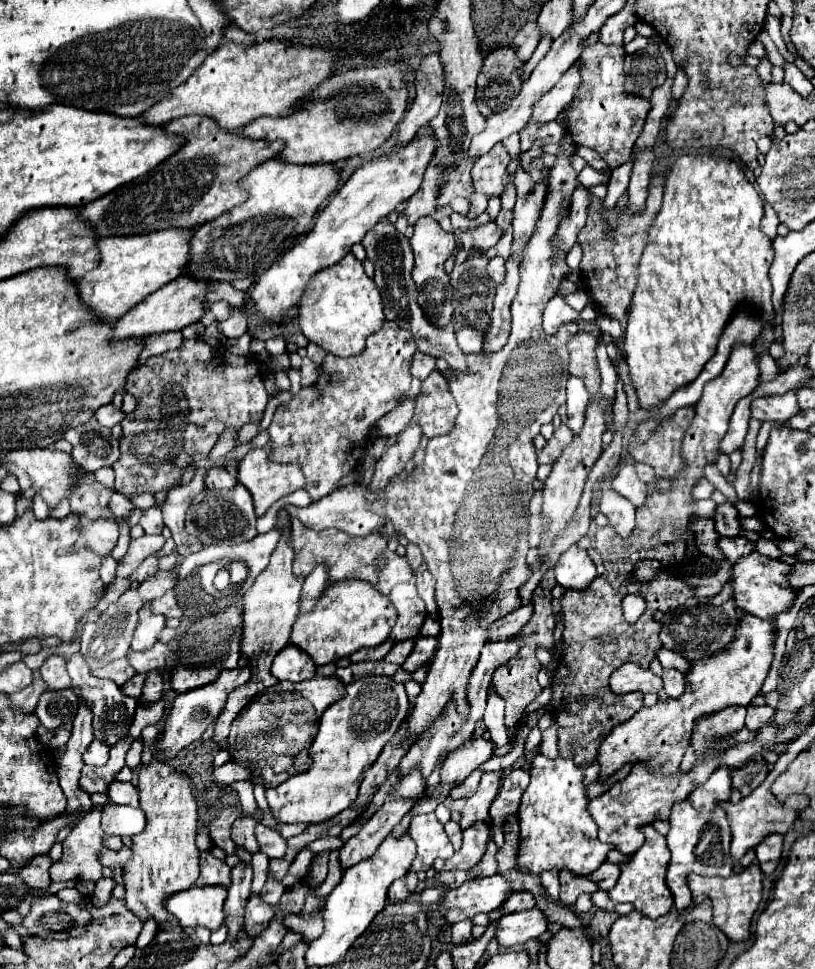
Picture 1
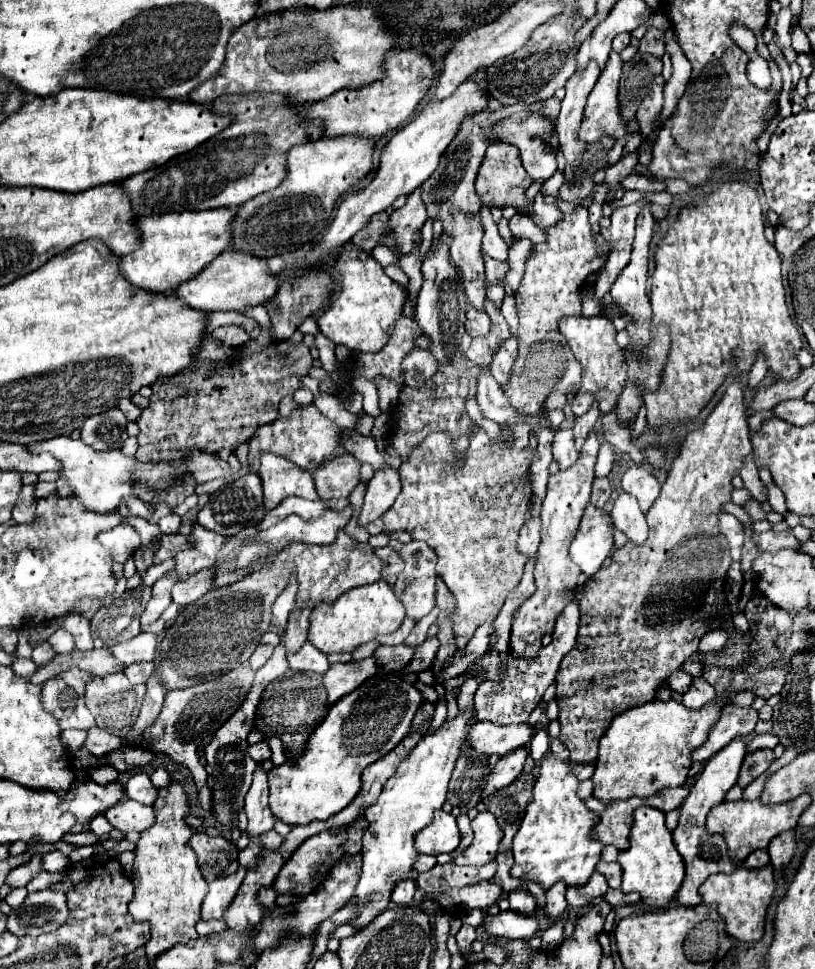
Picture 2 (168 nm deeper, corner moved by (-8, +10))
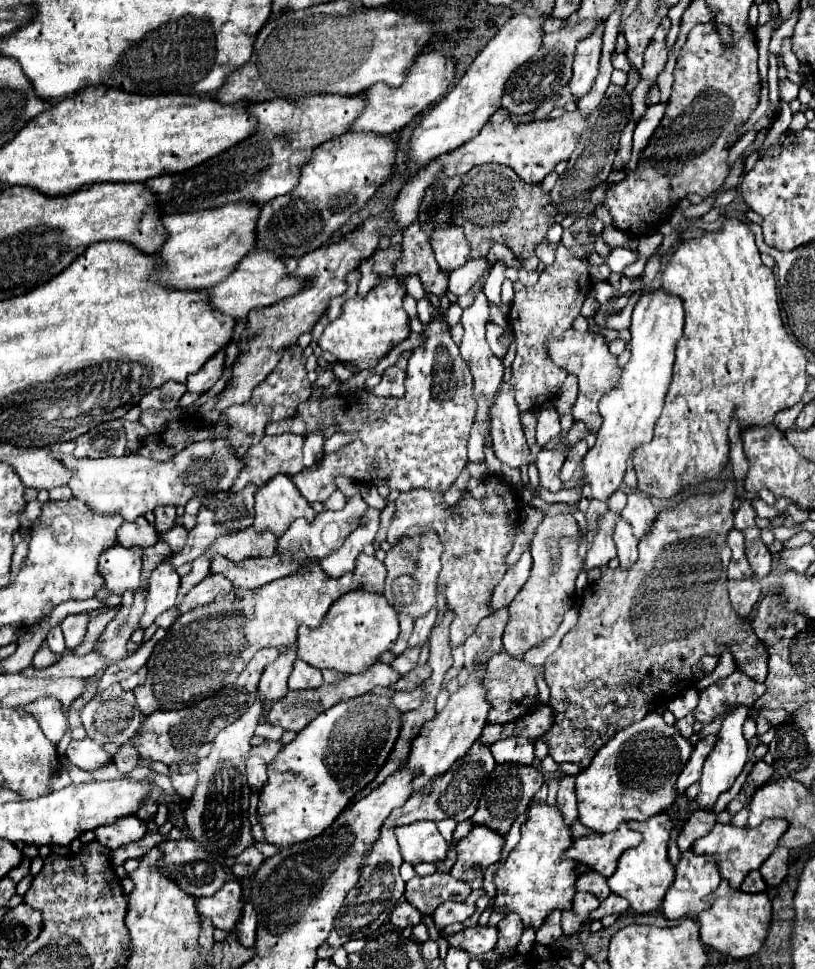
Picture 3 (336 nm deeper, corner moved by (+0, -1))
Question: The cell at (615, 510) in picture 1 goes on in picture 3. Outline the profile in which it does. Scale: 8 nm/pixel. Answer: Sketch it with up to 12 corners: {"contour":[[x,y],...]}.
{"contour":[[624,518],[616,522],[614,542],[620,566],[638,558],[638,540]]}

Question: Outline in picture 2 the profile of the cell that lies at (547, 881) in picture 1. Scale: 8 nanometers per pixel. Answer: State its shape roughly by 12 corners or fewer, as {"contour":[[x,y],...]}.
{"contour":[[562,881],[546,891],[546,917],[556,921],[568,907]]}

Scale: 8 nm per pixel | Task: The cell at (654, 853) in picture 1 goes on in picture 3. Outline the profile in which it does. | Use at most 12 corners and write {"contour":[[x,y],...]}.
{"contour":[[668,814],[628,828],[644,838],[608,878],[638,914],[656,910],[674,880]]}

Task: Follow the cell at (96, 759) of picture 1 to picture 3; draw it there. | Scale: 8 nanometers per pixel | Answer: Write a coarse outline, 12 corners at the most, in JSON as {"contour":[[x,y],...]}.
{"contour":[[92,738],[72,740],[66,758],[88,772],[112,756]]}

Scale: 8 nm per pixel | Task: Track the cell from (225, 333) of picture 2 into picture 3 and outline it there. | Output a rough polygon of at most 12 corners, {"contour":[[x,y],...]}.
{"contour":[[216,352],[196,374],[188,392],[206,392],[222,376],[226,352]]}

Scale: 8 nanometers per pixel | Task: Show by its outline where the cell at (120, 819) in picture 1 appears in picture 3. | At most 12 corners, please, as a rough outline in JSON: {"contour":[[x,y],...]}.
{"contour":[[124,816],[94,830],[110,850],[136,842],[148,832],[146,822]]}

